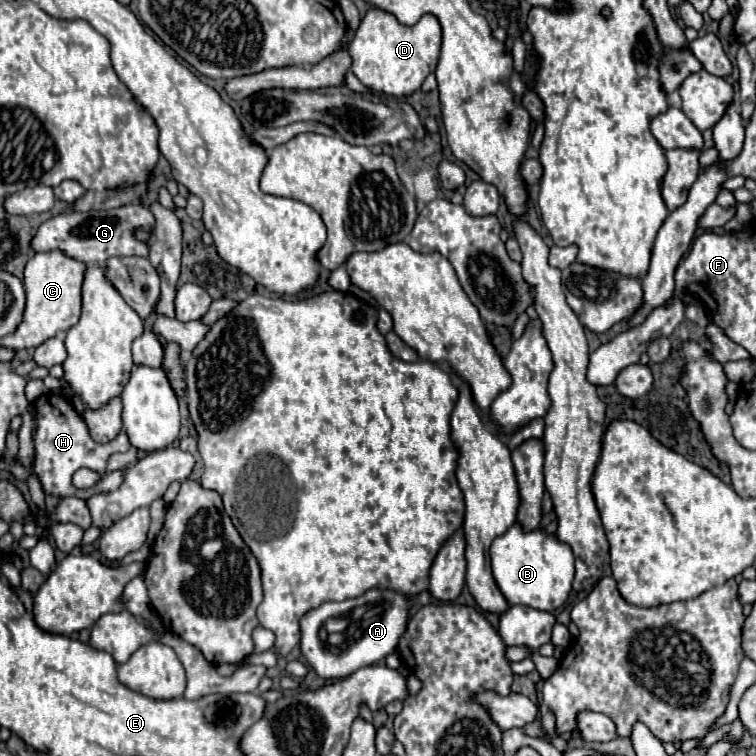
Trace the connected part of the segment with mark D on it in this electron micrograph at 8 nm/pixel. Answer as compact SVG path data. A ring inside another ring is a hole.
M370 8L356 30L352 44L348 46L352 56L352 72L368 90L394 98L410 96L422 86L424 78L436 70L440 42L442 28L434 16L424 16L416 26L402 26L392 14Z

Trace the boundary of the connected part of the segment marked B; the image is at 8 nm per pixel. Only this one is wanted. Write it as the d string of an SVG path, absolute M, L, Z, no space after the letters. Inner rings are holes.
M516 522L506 534L492 542L490 556L492 576L508 604L524 604L536 610L554 612L568 600L574 580L574 554L556 534L546 534L542 528L524 530L522 524Z

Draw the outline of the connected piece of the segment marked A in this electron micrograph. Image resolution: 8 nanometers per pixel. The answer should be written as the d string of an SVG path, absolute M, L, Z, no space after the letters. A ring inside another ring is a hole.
M372 588L358 598L342 602L324 602L318 608L308 610L300 618L300 652L308 666L326 680L344 680L364 666L372 666L394 654L402 634L406 632L410 614L410 598L396 590ZM342 618L338 632L326 626L326 620ZM330 642L330 644L328 644Z

